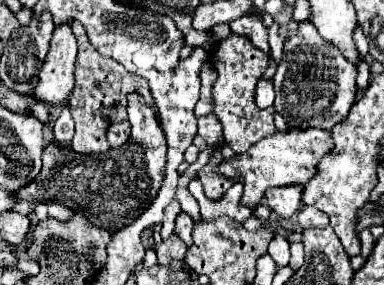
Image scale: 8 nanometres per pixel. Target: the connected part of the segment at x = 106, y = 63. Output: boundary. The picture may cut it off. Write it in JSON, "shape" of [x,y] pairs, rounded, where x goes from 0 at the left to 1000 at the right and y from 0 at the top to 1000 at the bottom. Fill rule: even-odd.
{"shape":[[[180,74],[180,88],[206,151],[206,186],[195,214],[201,298],[180,347],[180,368],[190,382],[190,418],[195,418],[195,481],[185,495],[185,516],[195,530],[284,530],[284,495],[273,467],[289,432],[310,432],[331,418],[331,333],[362,326],[388,375],[404,375],[404,354],[398,354],[383,277],[367,277],[362,263],[326,249],[305,214],[284,200],[263,200],[258,179],[247,179],[242,158],[232,151],[211,81]]]}

